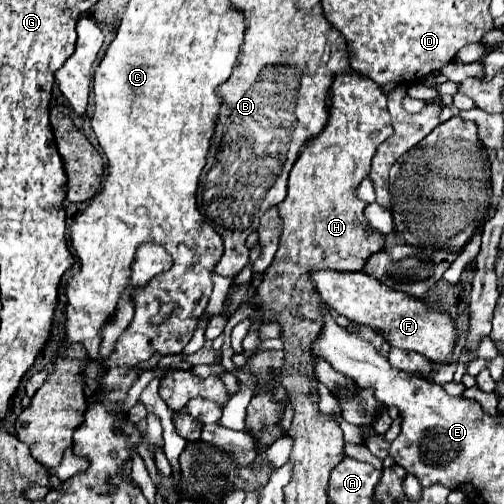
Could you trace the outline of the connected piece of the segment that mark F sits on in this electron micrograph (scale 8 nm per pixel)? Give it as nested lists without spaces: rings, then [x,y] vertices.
[[[315,271],[311,273],[311,279],[315,281],[317,291],[331,309],[359,325],[369,325],[379,333],[383,331],[391,347],[423,353],[431,363],[451,363],[453,347],[457,345],[457,325],[453,323],[449,313],[435,311],[423,299],[395,291],[365,273]]]

